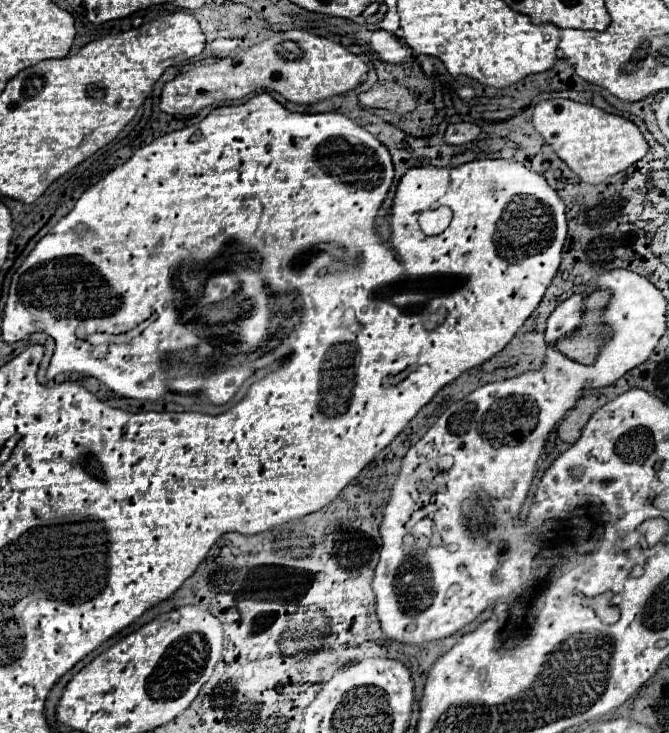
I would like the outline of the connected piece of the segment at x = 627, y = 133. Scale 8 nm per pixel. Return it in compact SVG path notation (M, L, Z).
M546 99L534 107L534 127L556 151L556 155L584 181L602 183L606 177L628 169L648 153L648 143L640 129L620 117L606 113L592 103L578 103L572 99Z

